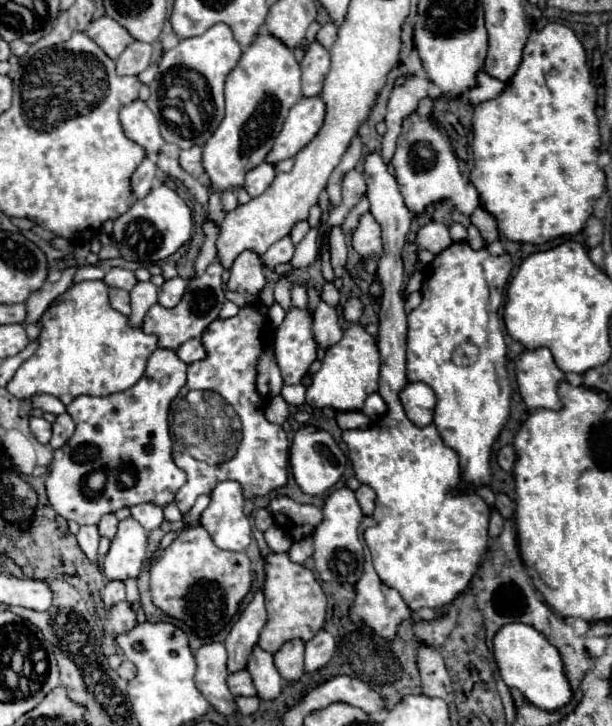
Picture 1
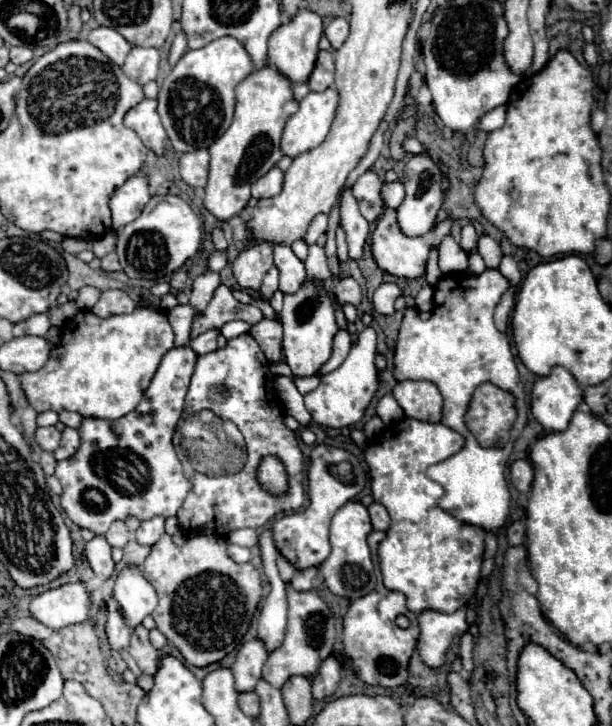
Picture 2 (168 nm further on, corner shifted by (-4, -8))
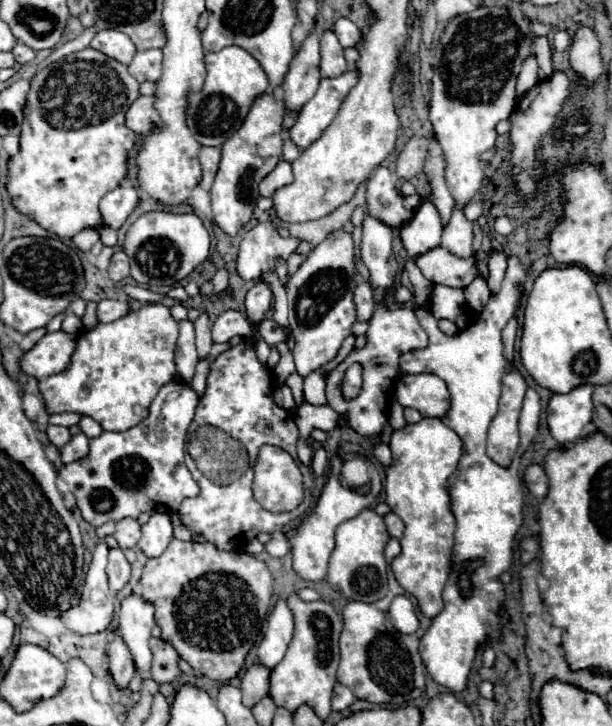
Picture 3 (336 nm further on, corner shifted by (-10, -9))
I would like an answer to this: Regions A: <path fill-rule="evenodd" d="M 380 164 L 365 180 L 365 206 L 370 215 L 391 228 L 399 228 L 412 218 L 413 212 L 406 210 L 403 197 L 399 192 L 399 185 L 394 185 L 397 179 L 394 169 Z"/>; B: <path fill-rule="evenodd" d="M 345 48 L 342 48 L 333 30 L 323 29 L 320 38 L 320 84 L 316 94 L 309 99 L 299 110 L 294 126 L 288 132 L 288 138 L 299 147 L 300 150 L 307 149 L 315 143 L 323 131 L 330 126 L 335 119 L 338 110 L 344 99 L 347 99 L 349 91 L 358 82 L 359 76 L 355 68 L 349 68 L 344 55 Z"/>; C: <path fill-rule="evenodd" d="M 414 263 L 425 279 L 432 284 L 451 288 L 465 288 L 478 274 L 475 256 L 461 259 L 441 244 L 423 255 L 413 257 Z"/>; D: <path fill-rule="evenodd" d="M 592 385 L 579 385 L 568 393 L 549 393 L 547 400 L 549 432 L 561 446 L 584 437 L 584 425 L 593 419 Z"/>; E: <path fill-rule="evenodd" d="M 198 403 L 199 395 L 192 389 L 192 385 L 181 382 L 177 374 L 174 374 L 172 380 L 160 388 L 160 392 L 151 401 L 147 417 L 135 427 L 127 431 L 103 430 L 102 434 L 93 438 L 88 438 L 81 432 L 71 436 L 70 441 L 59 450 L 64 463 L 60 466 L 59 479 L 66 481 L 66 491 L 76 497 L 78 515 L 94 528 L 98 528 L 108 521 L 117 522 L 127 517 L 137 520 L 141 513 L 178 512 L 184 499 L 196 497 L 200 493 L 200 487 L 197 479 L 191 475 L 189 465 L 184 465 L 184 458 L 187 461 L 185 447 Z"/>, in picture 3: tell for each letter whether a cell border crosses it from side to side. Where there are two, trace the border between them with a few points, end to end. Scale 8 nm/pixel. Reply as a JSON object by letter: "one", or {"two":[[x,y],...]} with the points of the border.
{"A":"one","B":{"two":[[349,70],[334,77],[321,78]]},"C":"one","D":"one","E":{"two":[[89,438],[87,453],[82,458],[64,464]]}}

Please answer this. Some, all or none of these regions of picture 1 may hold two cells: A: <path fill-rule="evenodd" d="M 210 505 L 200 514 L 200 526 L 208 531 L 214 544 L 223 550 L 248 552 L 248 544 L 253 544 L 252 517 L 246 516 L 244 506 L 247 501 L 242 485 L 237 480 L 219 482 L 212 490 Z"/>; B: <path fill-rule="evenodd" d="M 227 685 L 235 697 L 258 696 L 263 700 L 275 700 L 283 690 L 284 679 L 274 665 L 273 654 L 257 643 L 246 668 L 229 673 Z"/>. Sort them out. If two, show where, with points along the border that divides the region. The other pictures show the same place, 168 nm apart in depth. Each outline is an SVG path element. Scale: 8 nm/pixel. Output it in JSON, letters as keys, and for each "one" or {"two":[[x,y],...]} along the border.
{"A":"one","B":{"two":[[245,668],[251,677],[257,695]]}}

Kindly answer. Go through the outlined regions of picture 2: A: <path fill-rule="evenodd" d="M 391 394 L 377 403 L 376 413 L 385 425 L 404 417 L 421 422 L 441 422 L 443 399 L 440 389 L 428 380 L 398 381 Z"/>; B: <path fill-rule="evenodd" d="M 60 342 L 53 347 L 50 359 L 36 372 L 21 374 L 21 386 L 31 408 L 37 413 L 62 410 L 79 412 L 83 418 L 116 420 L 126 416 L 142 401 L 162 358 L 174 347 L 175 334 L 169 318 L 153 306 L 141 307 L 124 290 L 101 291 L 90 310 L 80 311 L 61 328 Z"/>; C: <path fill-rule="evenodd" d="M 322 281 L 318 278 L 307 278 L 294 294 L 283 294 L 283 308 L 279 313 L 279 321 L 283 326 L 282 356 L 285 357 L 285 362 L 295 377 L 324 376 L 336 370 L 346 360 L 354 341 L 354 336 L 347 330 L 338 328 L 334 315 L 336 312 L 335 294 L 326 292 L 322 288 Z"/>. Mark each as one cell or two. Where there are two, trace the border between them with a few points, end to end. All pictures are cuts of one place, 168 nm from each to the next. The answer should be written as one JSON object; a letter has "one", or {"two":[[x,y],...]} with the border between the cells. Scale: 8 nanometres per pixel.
{"A":{"two":[[392,394],[398,405],[405,416]]},"B":{"two":[[136,306],[130,313],[116,314],[104,318],[90,309]]},"C":{"two":[[339,329],[333,336],[329,358],[315,372],[316,374]]}}

